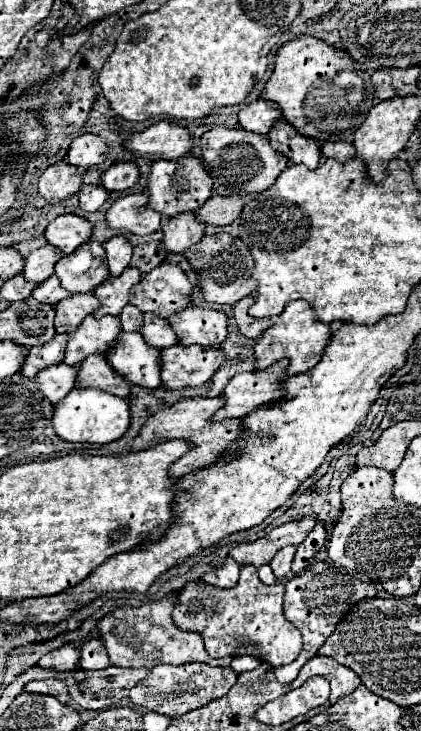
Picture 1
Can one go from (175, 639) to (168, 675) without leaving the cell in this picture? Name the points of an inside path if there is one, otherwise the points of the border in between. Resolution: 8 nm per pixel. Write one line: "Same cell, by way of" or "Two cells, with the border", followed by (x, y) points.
Two cells, with the border (149, 669), (161, 664), (182, 666), (190, 663), (205, 663), (209, 666), (214, 667), (230, 667)

